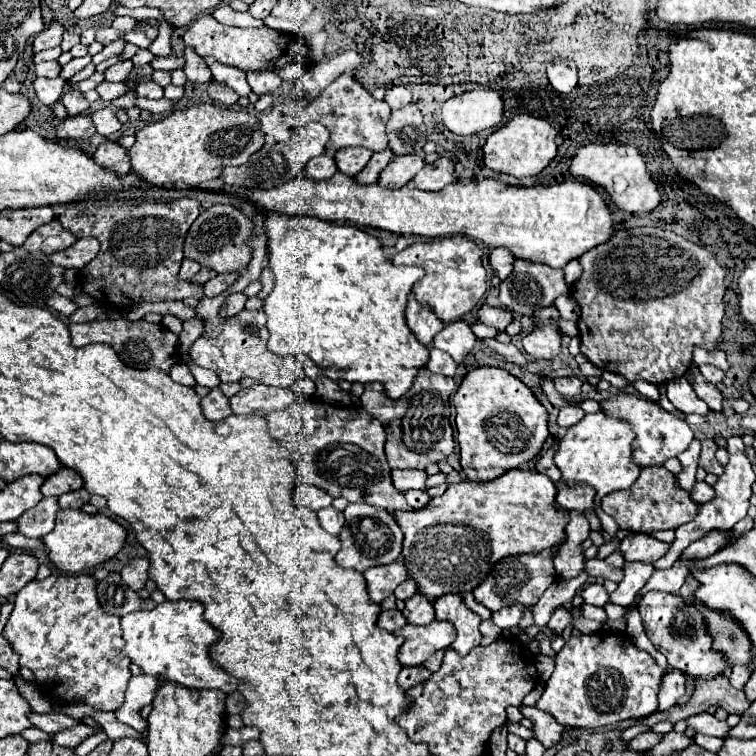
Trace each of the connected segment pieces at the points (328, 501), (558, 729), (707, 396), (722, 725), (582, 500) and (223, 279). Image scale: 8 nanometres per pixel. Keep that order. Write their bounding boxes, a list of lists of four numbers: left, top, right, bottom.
[[292,483,332,511],[522,705,566,749],[688,365,722,413],[688,713,732,739],[556,481,594,511],[204,273,240,297]]

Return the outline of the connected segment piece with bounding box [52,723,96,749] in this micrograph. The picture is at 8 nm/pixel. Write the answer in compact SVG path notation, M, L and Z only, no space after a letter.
M78 723L76 727L70 727L70 729L64 729L56 735L52 735L52 741L58 743L60 747L68 747L68 749L76 749L84 739L88 739L90 735L94 735L96 729L90 727L90 725L84 725L84 723Z

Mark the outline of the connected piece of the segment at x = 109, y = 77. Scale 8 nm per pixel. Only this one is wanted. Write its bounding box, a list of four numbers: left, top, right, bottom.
[104,60,133,82]

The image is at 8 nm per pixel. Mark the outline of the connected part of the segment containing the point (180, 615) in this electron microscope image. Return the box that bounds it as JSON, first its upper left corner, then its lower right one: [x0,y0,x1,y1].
[122,601,240,693]

